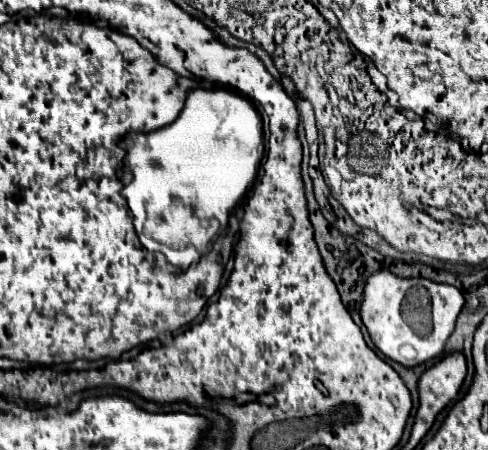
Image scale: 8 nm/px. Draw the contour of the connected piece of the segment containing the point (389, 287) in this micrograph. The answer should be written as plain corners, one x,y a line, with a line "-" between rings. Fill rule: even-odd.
382,268
366,280
360,316
374,346
384,356
402,366
418,366
444,352
444,344
454,330
462,306
462,294
450,284
438,284
426,278
400,278

